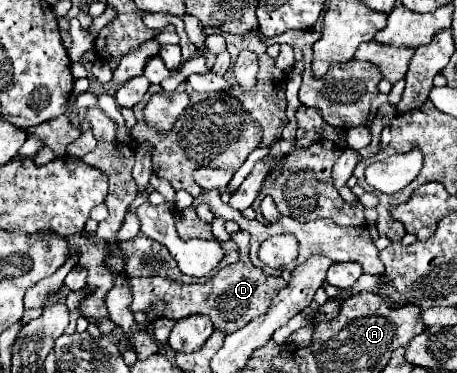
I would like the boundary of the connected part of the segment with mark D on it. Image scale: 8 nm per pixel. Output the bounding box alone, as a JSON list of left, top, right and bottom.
[124,230,286,334]

